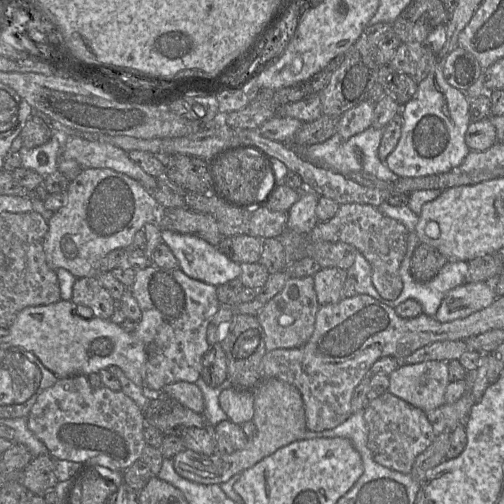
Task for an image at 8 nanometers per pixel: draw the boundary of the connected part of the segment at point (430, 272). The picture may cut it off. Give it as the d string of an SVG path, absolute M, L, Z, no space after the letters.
M420 243L411 260L411 275L416 282L428 282L438 274L447 262L448 259L437 249Z

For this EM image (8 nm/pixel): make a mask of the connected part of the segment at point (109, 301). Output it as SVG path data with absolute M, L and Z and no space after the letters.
M96 276L76 279L71 301L76 305L90 307L93 316L109 320L114 312L115 300L110 293L101 286Z

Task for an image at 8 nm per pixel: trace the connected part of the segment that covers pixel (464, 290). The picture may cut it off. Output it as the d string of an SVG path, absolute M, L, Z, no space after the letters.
M465 282L446 294L435 318L439 322L465 318L490 306L497 298L493 282Z

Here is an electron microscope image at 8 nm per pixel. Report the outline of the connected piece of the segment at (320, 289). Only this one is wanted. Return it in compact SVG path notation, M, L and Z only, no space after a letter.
M337 267L321 268L314 276L314 289L320 306L338 303L347 271Z

